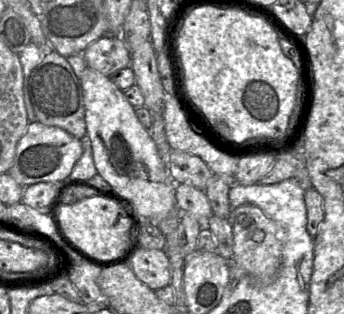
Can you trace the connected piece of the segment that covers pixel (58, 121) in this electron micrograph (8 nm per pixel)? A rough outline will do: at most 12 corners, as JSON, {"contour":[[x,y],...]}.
{"contour":[[48,50],[29,78],[37,121],[86,135],[83,90]]}

